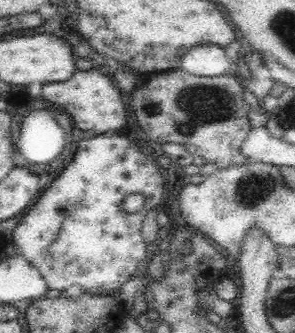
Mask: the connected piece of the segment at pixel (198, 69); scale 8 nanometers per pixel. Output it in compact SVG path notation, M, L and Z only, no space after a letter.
M202 44L192 46L181 58L181 68L190 74L203 77L225 75L232 68L232 60L221 46Z

